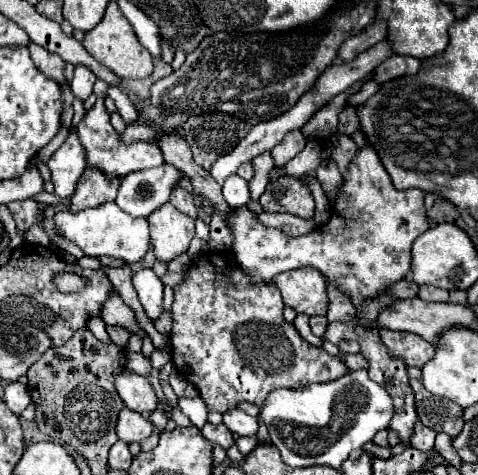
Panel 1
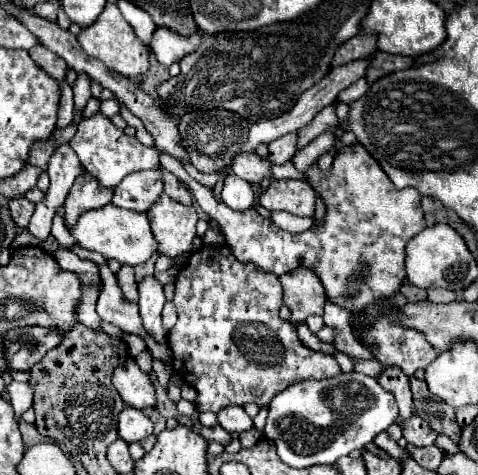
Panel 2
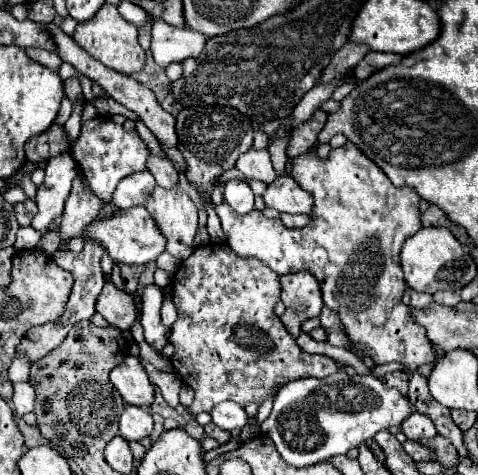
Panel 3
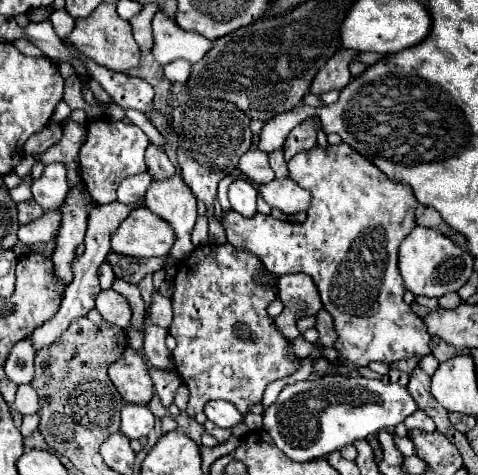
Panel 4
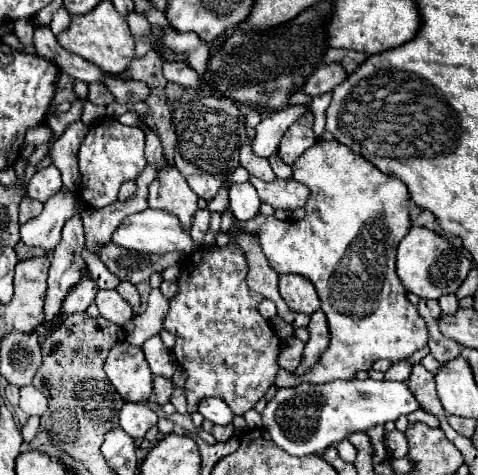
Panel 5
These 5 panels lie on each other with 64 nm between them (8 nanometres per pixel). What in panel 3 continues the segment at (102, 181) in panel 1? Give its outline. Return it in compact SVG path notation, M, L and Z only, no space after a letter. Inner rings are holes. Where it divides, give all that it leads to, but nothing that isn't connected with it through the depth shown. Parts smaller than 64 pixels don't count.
M82 180L82 184L72 184L72 192L66 200L62 220L60 220L60 234L62 240L80 238L88 222L92 222L102 208L102 200L92 196L92 190L88 188L88 182Z

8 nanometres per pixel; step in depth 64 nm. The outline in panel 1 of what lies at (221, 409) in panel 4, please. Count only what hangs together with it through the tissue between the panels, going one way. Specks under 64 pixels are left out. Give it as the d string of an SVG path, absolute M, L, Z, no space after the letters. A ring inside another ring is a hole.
M232 408L232 410L224 412L222 422L232 434L238 434L238 436L256 436L256 432L258 432L256 418L248 416L246 412L242 412L238 408Z

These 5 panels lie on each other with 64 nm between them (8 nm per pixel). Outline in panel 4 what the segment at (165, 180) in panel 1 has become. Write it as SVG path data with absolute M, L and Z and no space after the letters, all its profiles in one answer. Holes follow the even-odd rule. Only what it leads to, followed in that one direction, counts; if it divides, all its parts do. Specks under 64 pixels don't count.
M144 172L140 176L130 176L128 180L122 180L118 186L118 200L124 204L140 200L140 196L146 194L150 182L152 182L152 176L148 172Z

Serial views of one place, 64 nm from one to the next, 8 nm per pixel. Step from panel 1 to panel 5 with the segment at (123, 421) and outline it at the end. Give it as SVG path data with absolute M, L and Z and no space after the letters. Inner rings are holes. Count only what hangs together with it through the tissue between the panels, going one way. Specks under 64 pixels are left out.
M126 402L120 410L120 426L132 434L136 440L142 440L144 434L158 422L156 412L148 404L130 404Z

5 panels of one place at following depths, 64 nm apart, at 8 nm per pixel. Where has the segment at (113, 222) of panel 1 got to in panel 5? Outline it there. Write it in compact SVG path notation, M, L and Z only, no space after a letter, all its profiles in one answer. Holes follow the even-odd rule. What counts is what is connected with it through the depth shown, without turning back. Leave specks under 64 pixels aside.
M146 208L144 212L126 216L113 233L112 240L122 248L132 248L136 252L156 252L156 254L166 254L166 252L192 254L198 248L190 236L190 230L184 230L180 220L172 212L154 210L154 208Z

